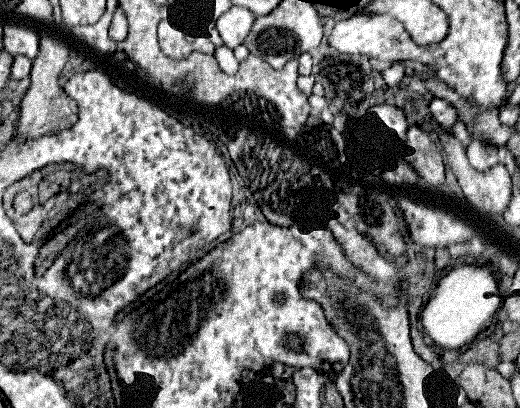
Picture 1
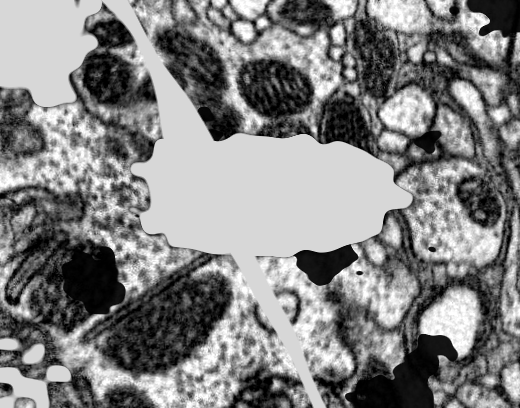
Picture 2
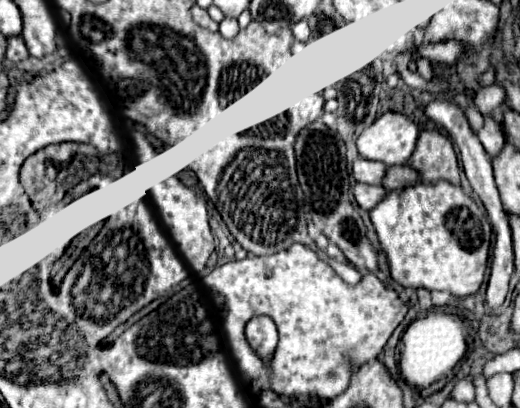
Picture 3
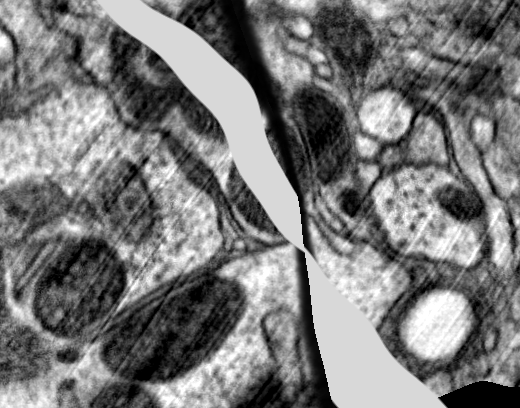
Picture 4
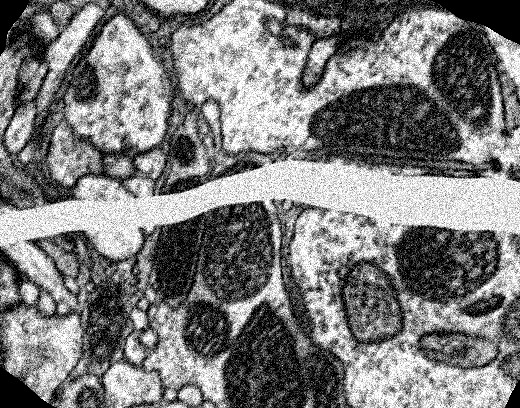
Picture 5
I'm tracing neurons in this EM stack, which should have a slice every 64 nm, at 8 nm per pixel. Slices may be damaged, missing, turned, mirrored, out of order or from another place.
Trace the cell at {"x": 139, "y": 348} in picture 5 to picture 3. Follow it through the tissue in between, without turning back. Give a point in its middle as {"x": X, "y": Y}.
{"x": 300, "y": 29}

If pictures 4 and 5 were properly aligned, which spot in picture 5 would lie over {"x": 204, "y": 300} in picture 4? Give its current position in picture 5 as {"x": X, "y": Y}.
{"x": 345, "y": 129}

